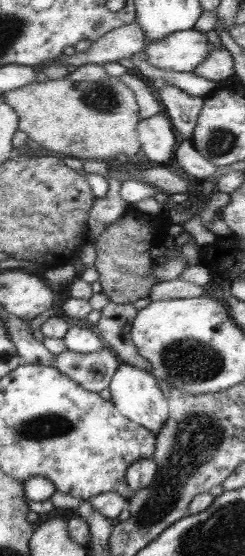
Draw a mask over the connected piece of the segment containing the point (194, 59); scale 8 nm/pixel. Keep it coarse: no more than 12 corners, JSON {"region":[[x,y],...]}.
{"region":[[195,29],[147,41],[143,52],[161,70],[192,72],[210,53]]}

